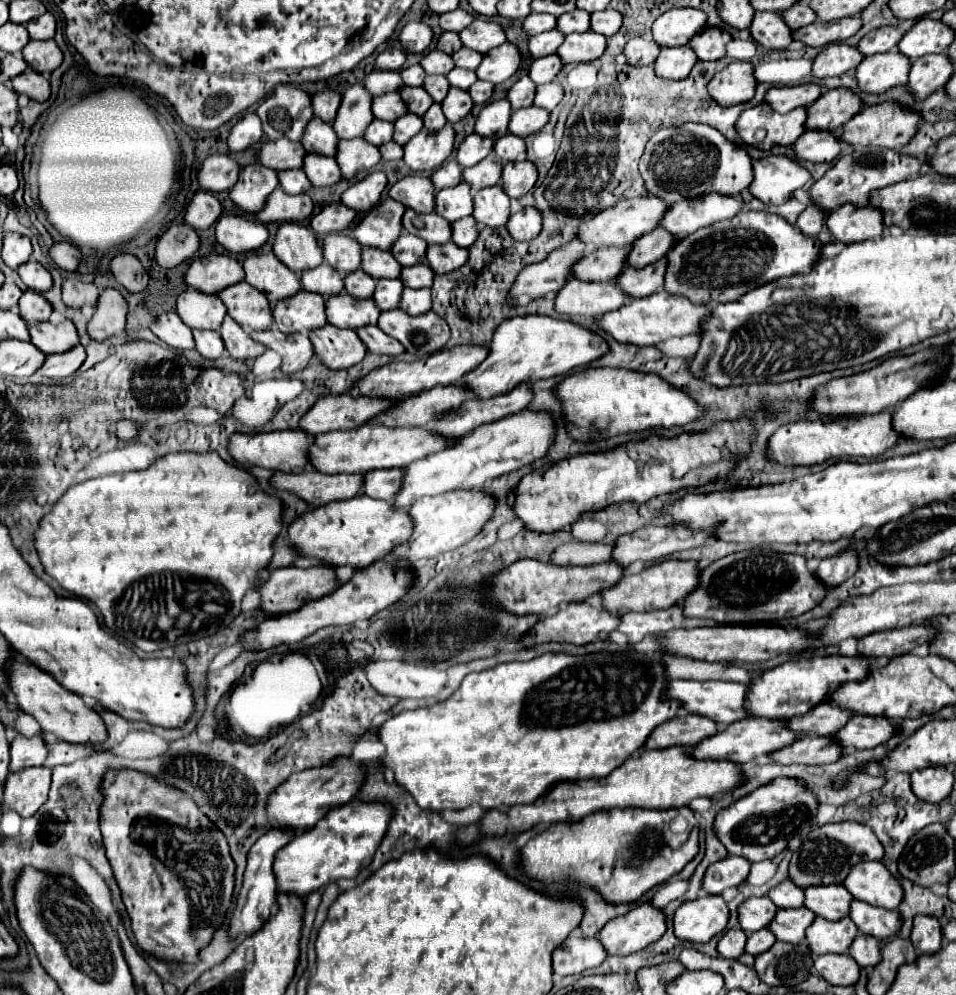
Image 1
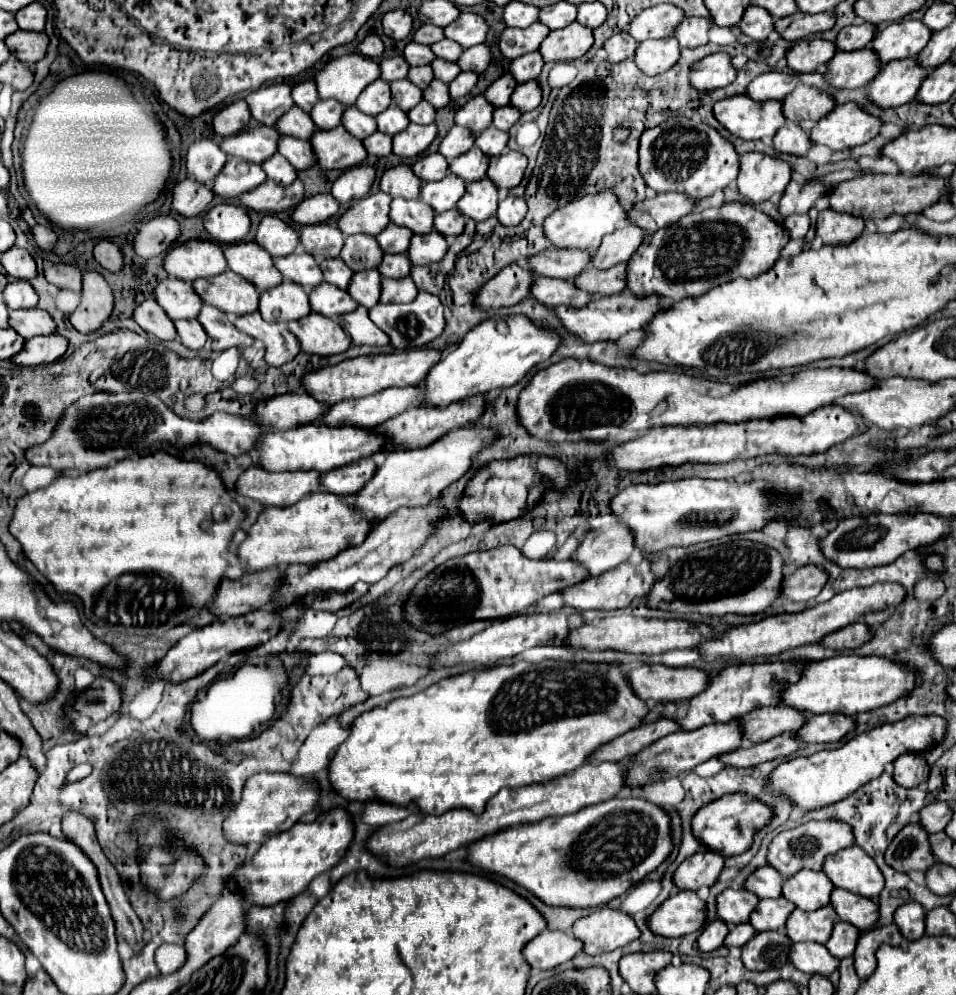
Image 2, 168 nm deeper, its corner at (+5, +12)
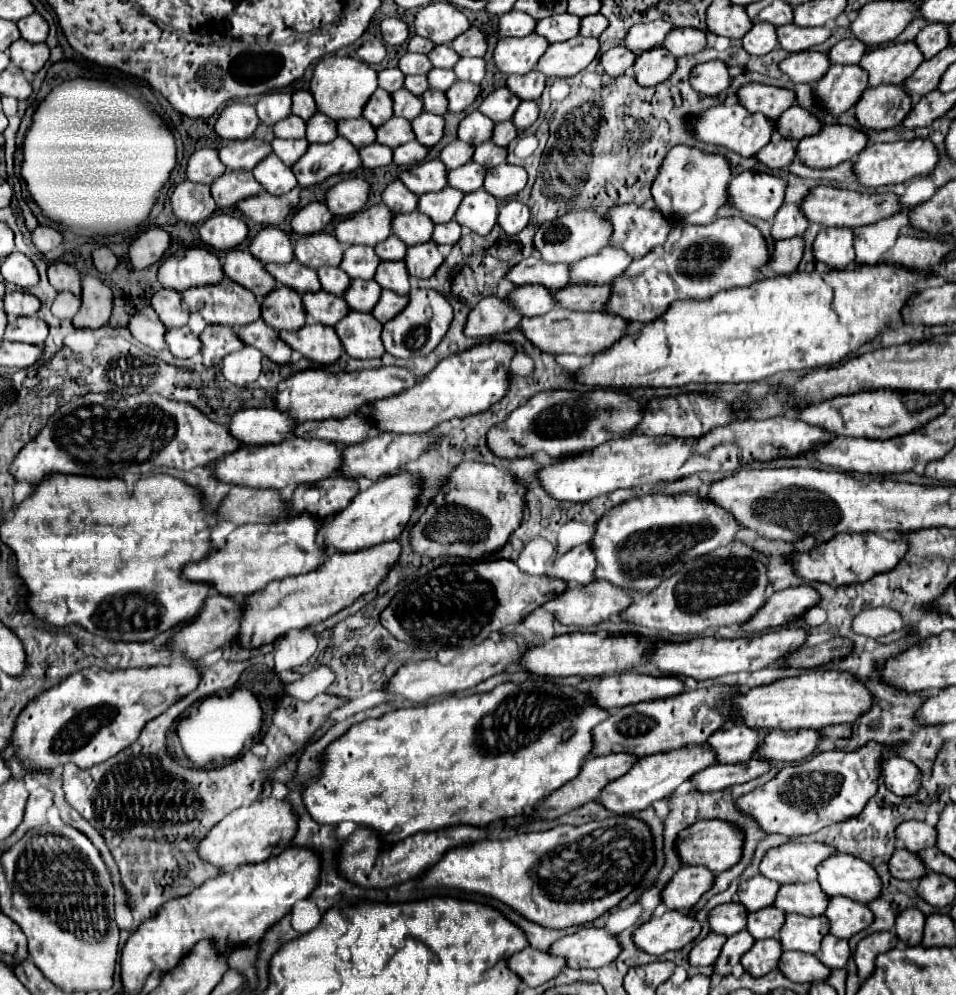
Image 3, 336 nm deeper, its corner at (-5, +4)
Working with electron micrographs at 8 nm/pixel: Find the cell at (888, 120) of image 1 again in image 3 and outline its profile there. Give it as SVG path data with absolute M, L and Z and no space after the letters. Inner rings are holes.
M824 125L820 133L804 137L796 145L796 157L812 169L836 167L842 161L852 161L868 145L868 139L858 129L846 125Z

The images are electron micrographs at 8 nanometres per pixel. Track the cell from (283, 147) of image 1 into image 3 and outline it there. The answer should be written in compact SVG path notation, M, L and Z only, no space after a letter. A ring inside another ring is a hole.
M246 139L246 141L230 141L220 151L218 157L228 169L244 169L252 171L262 157L272 153L270 143L264 143L260 139Z

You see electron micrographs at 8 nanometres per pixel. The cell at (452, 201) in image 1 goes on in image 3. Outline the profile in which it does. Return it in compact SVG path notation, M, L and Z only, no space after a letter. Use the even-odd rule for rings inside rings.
M450 187L436 193L424 193L418 197L418 211L426 213L434 223L446 223L454 219L462 197L462 191Z

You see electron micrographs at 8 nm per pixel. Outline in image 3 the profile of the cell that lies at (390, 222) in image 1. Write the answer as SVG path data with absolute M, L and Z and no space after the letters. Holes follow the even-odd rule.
M382 203L342 219L334 229L334 235L342 245L362 243L374 247L386 241L390 233L392 233L392 213Z

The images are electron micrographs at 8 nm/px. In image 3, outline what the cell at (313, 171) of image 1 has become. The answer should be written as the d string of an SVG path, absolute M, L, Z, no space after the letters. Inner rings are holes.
M274 139L270 145L272 145L272 151L280 157L280 161L292 167L298 161L298 157L304 155L308 141L306 139Z

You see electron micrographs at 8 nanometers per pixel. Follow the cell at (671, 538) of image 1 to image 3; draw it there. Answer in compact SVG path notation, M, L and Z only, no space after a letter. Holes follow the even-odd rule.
M586 543L570 549L564 555L558 555L554 559L554 565L546 571L546 575L560 579L564 583L586 585L594 581L594 569L596 569L596 559L592 555L590 545Z

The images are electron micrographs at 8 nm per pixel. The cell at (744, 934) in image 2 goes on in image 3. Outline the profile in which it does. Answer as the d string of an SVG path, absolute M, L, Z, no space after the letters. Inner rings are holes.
M740 931L736 935L730 935L720 951L720 957L718 961L714 963L714 975L720 975L720 977L726 977L730 975L732 967L740 961L740 957L752 947L754 943L754 937L750 937L750 933L746 931Z

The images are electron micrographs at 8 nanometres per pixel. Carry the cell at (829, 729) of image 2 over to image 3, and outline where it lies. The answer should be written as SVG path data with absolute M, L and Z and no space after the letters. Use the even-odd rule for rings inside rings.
M772 729L766 733L764 741L758 745L754 755L768 763L776 763L776 761L794 763L812 755L818 741L820 741L820 733L812 729L800 729L800 731Z

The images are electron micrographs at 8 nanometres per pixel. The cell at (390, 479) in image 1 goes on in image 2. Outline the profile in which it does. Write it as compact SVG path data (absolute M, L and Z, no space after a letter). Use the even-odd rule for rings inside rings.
M366 457L352 465L344 465L340 469L322 473L322 485L328 491L340 493L340 495L358 493L372 479L372 473L376 473L376 469L378 465L370 457Z

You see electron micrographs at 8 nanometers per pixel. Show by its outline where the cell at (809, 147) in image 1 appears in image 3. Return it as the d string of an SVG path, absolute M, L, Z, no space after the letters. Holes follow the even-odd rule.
M772 137L772 141L756 153L756 161L770 171L780 171L788 167L796 157L796 143L784 137Z

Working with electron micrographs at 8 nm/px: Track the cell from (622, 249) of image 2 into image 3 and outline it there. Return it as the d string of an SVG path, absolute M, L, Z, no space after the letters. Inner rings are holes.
M606 247L602 253L590 255L582 261L570 265L570 283L572 285L608 285L614 277L622 275L632 263L630 255L622 249Z

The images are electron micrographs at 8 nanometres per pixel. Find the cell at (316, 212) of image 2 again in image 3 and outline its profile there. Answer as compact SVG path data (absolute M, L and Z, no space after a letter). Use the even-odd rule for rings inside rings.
M308 203L306 207L298 209L292 217L292 229L300 235L310 235L322 231L332 221L332 213L324 203Z

